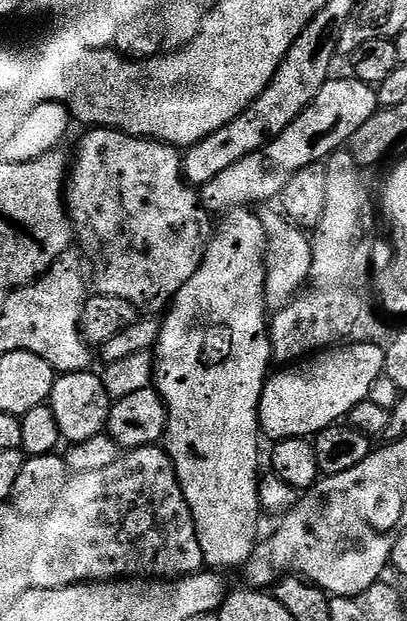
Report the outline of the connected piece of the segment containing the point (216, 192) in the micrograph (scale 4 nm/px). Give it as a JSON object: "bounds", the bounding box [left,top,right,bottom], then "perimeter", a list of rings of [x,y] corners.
{"bounds":[200,77,379,213],"perimeter":[[[331,77],[316,93],[312,105],[280,133],[268,145],[264,145],[256,153],[248,153],[248,157],[240,157],[236,165],[224,169],[224,173],[212,177],[200,189],[202,204],[211,213],[225,213],[236,207],[266,205],[281,196],[284,185],[292,181],[292,176],[300,173],[304,165],[320,163],[330,158],[335,151],[345,148],[350,139],[379,110],[377,90],[369,83],[361,83],[359,79],[347,77],[338,79]]]}

